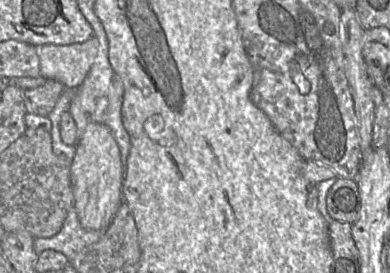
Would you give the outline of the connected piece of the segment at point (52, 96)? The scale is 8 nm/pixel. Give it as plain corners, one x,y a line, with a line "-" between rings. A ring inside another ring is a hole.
46,79
40,86
22,90
27,113
47,116
53,109
64,88
60,82

